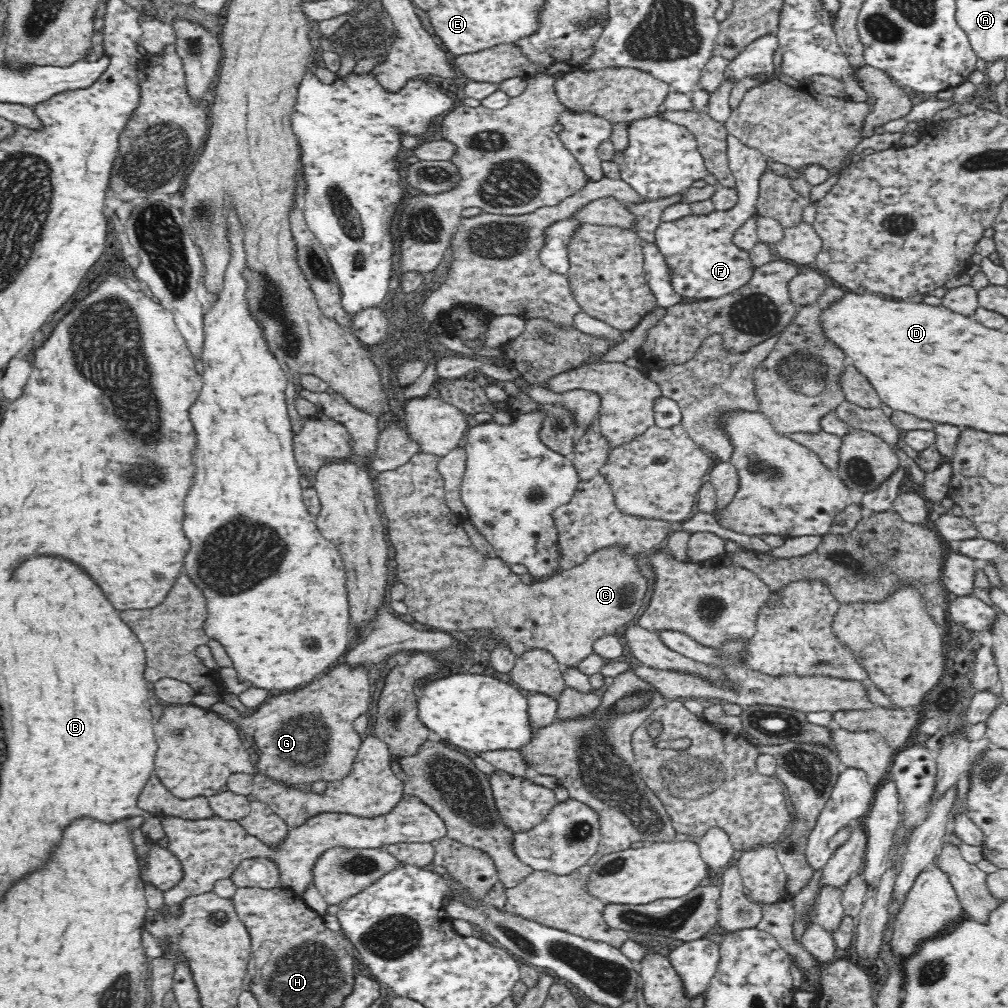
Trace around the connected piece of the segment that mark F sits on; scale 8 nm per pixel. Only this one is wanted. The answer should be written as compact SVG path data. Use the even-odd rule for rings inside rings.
M727 134L729 168L736 180L737 204L724 211L689 215L661 223L654 234L654 245L664 257L673 290L681 297L713 299L726 296L745 286L752 277L748 248L734 245L735 232L753 217L757 210L759 177L768 170L768 160L757 150L741 144L741 140Z

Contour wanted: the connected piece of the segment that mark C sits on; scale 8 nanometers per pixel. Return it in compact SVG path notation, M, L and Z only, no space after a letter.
M416 453L406 464L402 464L402 466L394 470L373 475L378 499L382 503L382 508L384 508L384 516L388 518L387 540L389 540L390 545L394 546L395 550L393 561L397 563L396 580L406 585L406 596L403 598L403 602L407 606L407 614L410 614L416 622L428 624L428 626L434 626L434 628L440 628L440 630L450 630L450 632L452 632L452 630L482 630L482 632L488 630L488 632L492 632L492 638L495 640L496 645L503 644L503 646L507 646L518 658L524 653L530 652L530 650L543 650L554 656L555 660L563 668L576 667L583 659L593 654L593 645L600 638L607 635L618 634L622 628L633 624L634 618L638 616L638 610L642 608L642 598L646 596L646 590L648 590L648 582L642 577L642 574L640 574L636 555L624 555L622 549L620 549L618 545L614 545L613 547L596 551L582 564L574 568L563 569L549 578L538 580L533 584L526 584L520 579L519 574L512 572L507 562L504 562L504 560L498 557L484 557L482 553L472 545L470 537L468 537L462 526L462 516L456 516L456 513L452 512L445 503L444 479L437 469L440 459L441 458L436 455Z

